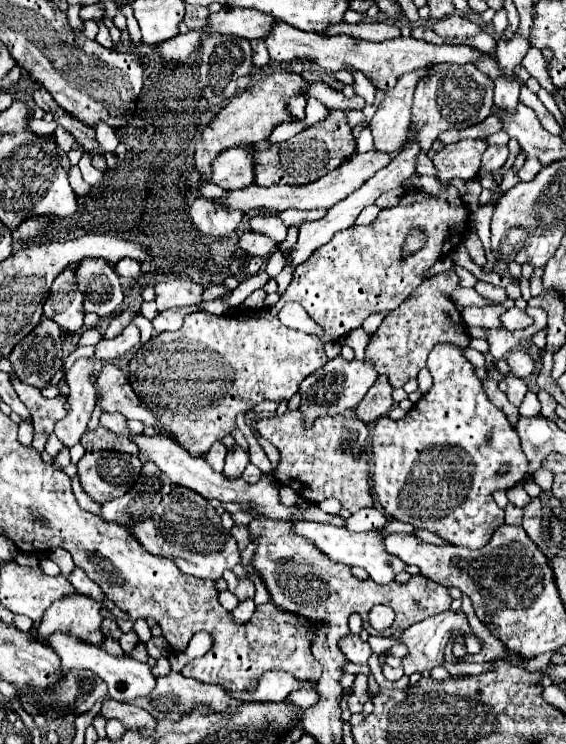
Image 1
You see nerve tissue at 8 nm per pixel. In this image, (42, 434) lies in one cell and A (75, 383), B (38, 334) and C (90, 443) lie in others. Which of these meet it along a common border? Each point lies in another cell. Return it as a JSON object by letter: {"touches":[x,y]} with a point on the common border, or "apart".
{"A":{"touches":[58,420]},"B":{"touches":[27,383]},"C":"apart"}

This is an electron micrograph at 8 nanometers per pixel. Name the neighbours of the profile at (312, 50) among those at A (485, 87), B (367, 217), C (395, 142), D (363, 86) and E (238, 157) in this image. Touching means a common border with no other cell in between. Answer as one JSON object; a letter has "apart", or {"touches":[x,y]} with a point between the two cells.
{"A":{"touches":[464,64]},"B":"apart","C":{"touches":[404,74]},"D":{"touches":[361,73]},"E":"apart"}

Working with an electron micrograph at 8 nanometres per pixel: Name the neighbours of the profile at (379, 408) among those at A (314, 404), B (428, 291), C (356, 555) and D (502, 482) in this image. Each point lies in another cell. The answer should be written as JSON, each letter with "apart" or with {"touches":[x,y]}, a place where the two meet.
{"A":{"touches":[366,392]},"B":{"touches":[387,378]},"C":"apart","D":{"touches":[378,420]}}

